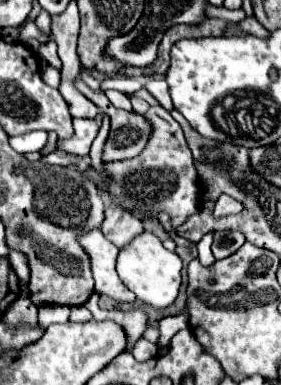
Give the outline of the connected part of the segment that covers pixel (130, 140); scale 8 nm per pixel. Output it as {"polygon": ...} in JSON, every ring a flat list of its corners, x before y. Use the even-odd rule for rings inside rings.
{"polygon":[[80,78,76,80,75,86,100,110,111,116,111,132,103,146,103,162,135,158,137,154,141,154,151,132,145,118,135,112,125,112,115,108,104,92,92,90]]}

